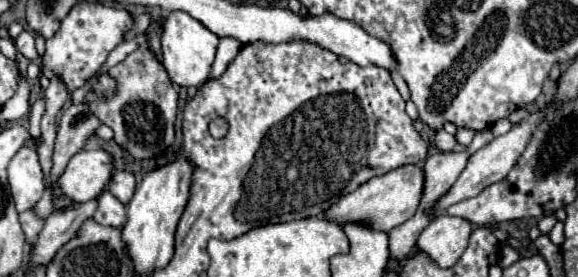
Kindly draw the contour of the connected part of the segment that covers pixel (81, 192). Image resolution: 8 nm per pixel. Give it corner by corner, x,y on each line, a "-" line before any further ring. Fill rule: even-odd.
103,148
77,152
67,170
59,178
61,190
73,202
95,200
109,184
113,172
113,158

